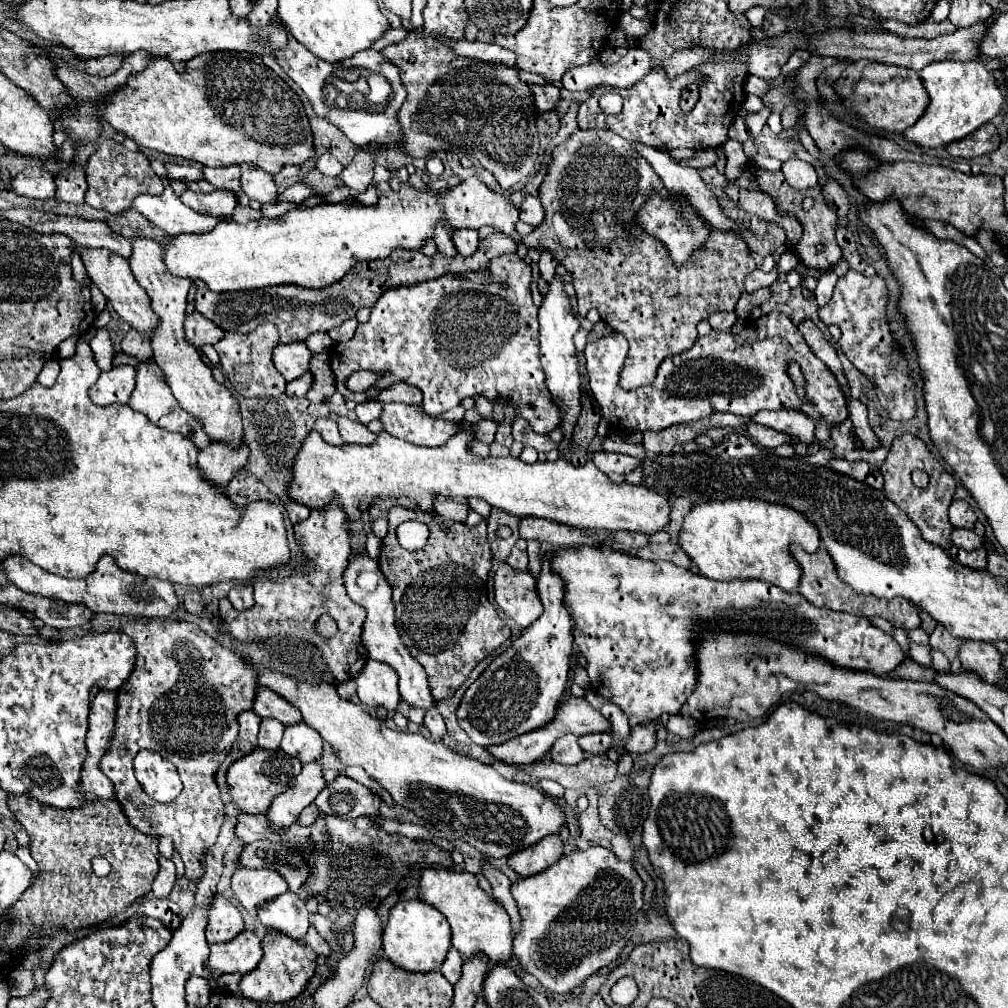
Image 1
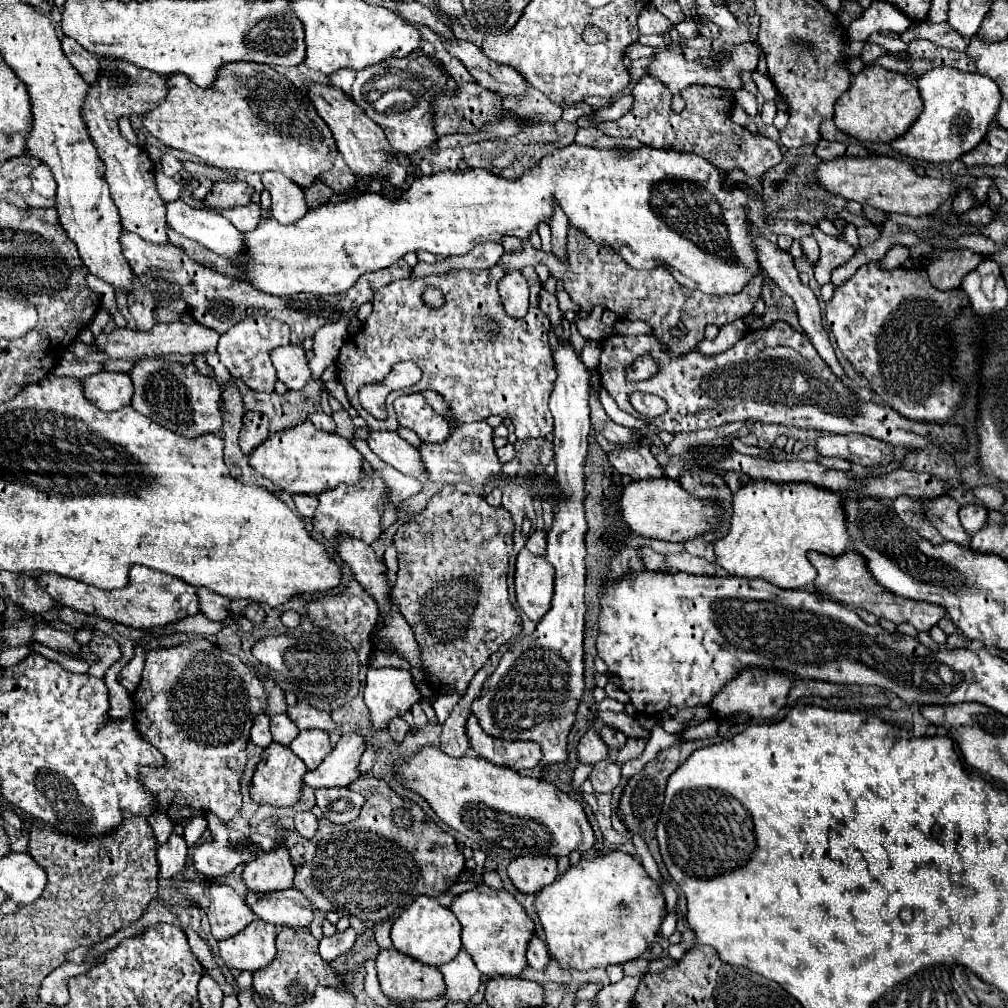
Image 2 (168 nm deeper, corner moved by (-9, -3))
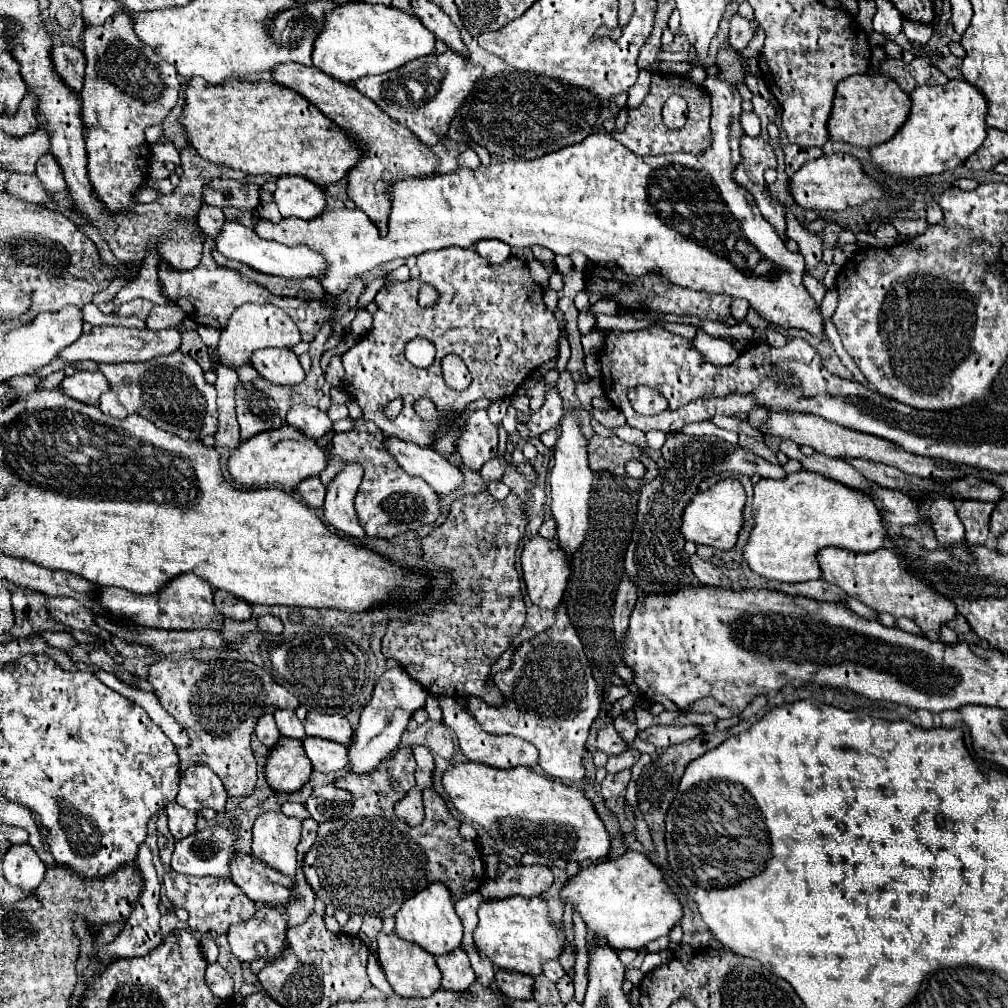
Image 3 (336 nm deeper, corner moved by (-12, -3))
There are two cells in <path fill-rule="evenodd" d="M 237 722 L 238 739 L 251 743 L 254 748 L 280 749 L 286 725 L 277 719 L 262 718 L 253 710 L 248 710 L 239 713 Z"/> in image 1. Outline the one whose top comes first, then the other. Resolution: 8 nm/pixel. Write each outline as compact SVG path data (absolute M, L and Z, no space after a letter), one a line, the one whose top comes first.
M253 710L243 711L237 716L238 739L251 743L254 748L258 746L258 733L262 717L257 716Z
M262 718L258 733L258 746L268 750L280 749L285 727L286 725L277 719Z

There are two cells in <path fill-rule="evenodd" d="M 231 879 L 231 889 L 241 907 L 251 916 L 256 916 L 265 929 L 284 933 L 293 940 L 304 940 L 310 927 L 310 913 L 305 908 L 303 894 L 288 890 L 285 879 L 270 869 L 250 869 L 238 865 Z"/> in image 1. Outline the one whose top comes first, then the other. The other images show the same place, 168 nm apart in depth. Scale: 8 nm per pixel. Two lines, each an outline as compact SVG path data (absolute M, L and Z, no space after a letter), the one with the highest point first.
M238 865L231 879L231 889L241 907L251 916L257 916L260 904L288 891L288 884L270 869L250 869Z
M288 890L280 896L260 904L256 917L259 918L265 929L273 929L274 931L284 933L284 935L292 937L293 940L304 940L310 927L310 913L305 908L305 900L306 898L303 897L303 894L292 893Z

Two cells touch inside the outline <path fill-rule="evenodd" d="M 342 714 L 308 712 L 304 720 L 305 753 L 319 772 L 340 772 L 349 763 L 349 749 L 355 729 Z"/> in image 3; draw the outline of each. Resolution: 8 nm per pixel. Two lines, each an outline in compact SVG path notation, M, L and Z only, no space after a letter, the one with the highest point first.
M308 712L304 720L306 737L323 738L345 747L353 743L355 729L342 714Z
M316 737L303 739L305 753L312 768L319 772L340 772L349 763L349 749L338 742Z

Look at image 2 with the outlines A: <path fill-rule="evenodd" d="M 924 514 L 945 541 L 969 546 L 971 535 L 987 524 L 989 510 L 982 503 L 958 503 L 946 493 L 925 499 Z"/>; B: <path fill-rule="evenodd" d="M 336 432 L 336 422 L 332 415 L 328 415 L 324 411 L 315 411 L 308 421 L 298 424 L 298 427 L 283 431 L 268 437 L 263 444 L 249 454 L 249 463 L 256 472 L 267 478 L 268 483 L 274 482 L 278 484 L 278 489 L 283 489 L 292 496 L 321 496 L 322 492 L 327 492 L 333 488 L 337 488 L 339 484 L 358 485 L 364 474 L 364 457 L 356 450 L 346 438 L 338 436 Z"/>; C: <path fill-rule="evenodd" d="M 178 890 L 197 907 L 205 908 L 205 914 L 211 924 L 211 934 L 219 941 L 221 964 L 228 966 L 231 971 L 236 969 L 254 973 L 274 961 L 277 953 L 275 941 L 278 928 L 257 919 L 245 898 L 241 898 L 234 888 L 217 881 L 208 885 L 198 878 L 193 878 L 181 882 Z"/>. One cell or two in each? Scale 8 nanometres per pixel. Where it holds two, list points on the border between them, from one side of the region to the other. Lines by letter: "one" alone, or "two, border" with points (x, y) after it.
A: two, border (962, 503), (958, 511), (958, 519), (961, 526), (970, 535)
B: two, border (309, 418), (316, 427), (334, 434)
C: two, border (257, 919), (254, 919), (235, 935), (219, 941)

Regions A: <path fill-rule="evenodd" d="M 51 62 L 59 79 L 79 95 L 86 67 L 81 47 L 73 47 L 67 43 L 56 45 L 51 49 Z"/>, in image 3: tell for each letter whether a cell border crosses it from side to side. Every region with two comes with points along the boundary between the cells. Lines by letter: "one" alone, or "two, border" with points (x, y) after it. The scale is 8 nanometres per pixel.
A: one

